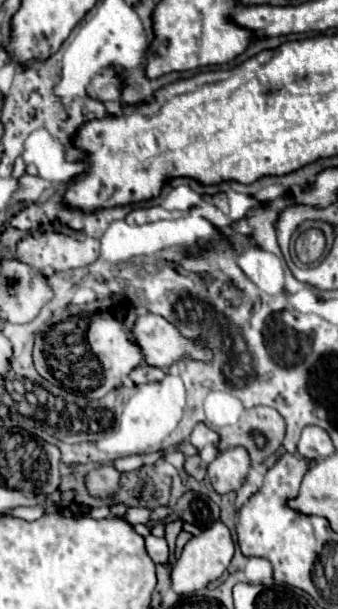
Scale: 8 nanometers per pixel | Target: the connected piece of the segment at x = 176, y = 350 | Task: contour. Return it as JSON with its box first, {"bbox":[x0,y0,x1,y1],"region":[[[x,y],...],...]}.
{"bbox":[130,313,212,369],"region":[[[154,313],[136,319],[130,331],[130,341],[138,343],[142,357],[148,365],[160,369],[168,369],[172,363],[184,359],[212,359],[212,353],[208,349],[182,337],[172,323]]]}

